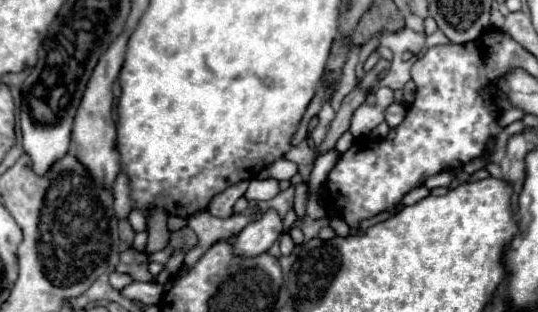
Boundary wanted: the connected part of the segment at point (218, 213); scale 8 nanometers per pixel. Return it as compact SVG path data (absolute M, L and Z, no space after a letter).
M241 181L237 185L231 185L229 189L225 189L223 193L219 193L217 197L213 197L213 201L209 203L209 209L207 211L213 217L221 217L221 219L231 217L233 215L233 205L245 193L245 189L247 189L247 181Z

